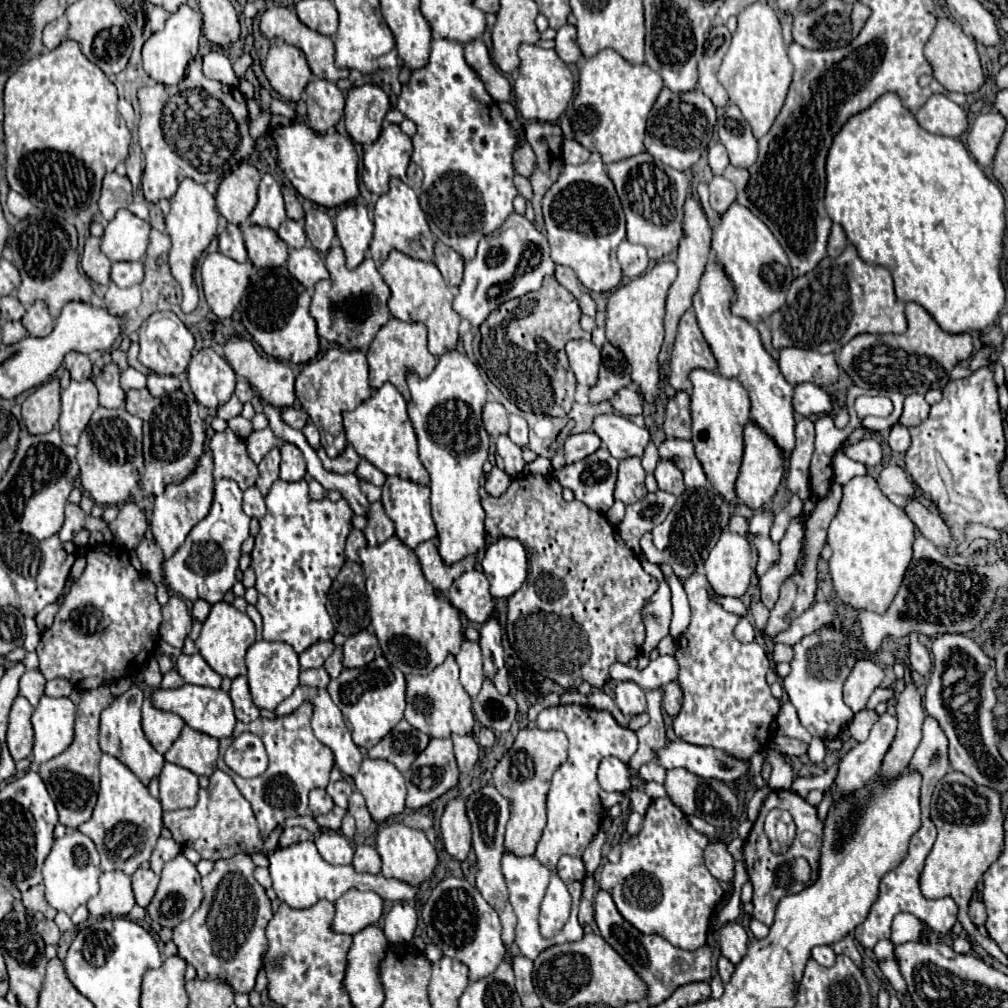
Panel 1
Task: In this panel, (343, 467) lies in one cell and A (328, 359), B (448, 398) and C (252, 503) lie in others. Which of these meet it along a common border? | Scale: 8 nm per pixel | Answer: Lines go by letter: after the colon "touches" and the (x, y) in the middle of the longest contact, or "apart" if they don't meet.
A: touches (337, 455)
B: apart
C: apart

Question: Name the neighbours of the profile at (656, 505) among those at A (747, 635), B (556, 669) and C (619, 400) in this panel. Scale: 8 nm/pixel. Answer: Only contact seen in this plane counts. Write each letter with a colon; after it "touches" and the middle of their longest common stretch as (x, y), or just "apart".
A: apart
B: touches (625, 543)
C: apart

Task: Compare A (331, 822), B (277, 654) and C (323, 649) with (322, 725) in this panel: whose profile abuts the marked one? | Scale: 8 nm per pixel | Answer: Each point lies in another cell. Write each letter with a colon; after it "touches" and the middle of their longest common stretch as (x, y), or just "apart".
A: apart
B: touches (287, 697)
C: apart

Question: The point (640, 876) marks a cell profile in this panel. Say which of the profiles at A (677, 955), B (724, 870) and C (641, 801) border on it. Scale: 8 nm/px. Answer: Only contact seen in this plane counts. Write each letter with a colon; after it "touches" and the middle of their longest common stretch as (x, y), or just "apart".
A: touches (646, 933)
B: touches (708, 869)
C: touches (648, 807)

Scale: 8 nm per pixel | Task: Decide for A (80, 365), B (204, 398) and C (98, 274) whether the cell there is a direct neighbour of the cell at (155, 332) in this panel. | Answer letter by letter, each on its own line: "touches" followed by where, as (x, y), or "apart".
A: apart
B: touches (190, 360)
C: apart

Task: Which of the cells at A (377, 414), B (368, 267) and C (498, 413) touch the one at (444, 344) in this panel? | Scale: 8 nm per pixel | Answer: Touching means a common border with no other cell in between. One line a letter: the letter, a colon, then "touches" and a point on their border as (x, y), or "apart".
A: apart
B: touches (387, 286)
C: apart

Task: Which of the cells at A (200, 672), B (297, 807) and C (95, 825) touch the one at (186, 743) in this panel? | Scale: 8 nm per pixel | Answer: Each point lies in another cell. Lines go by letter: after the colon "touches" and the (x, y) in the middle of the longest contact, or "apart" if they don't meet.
A: apart
B: touches (217, 755)
C: apart

